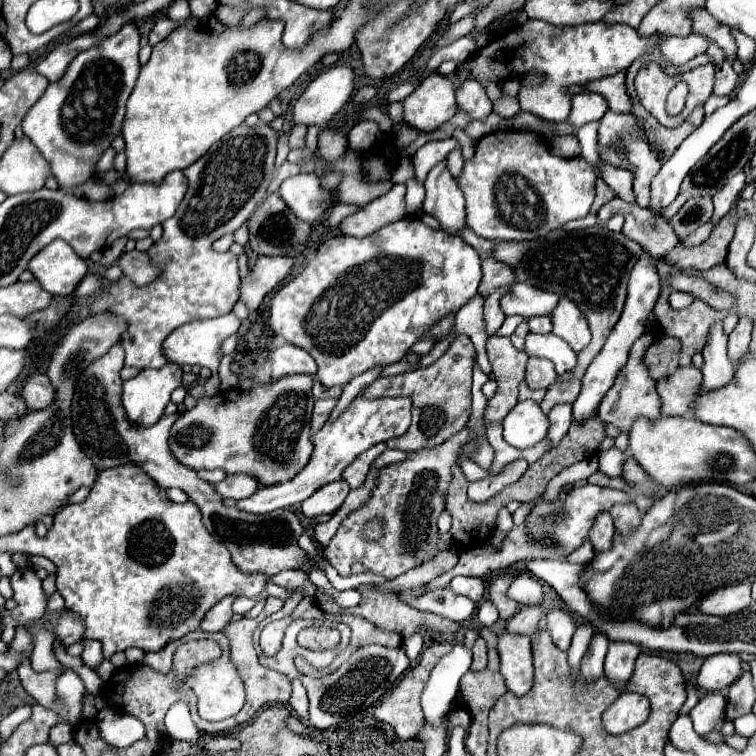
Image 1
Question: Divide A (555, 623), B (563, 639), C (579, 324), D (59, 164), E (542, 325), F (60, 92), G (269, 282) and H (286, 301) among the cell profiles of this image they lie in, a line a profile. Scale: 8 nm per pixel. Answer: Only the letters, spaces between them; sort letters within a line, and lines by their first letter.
A B
C
D F
E
G
H

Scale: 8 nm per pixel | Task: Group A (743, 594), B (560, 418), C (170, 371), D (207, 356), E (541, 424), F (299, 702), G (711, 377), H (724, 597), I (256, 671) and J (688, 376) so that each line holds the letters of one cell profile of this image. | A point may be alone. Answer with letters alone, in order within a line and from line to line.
A H
B
C
D
E
F
G
I
J

